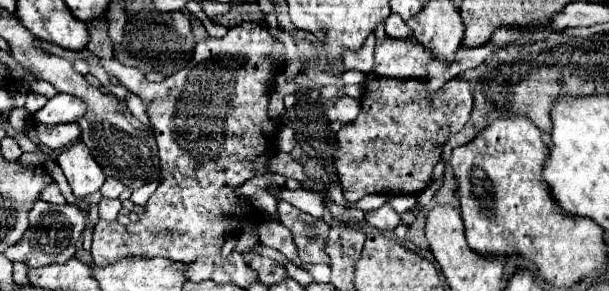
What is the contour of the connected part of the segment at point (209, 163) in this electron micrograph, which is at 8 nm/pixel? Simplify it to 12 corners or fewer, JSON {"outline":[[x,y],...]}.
{"outline":[[263,21],[197,43],[151,83],[161,185],[133,225],[99,221],[93,263],[219,255],[271,173],[281,73]]}

